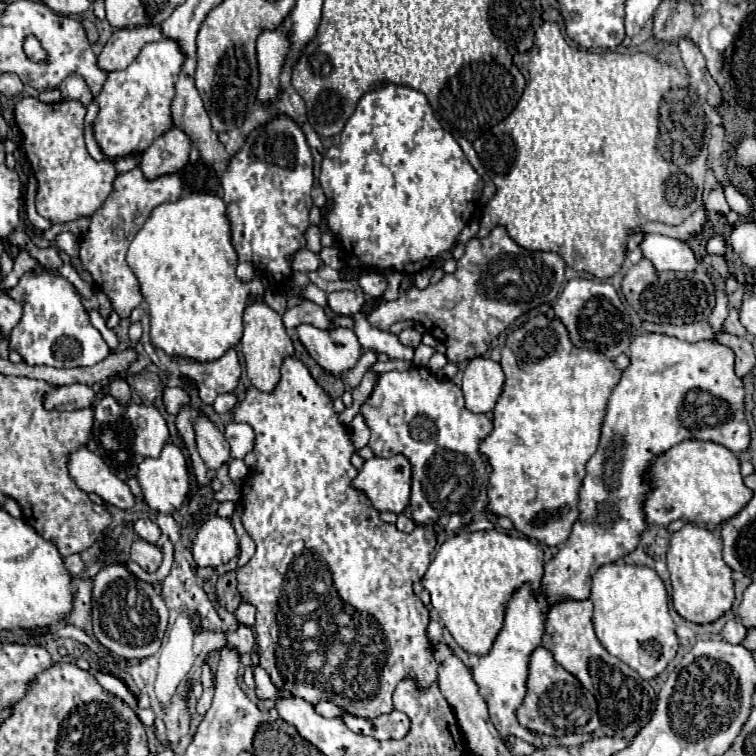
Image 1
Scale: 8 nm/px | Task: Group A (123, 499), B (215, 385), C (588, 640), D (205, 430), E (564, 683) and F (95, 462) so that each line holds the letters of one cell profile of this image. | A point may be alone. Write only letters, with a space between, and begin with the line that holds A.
A F
B
C
D
E

